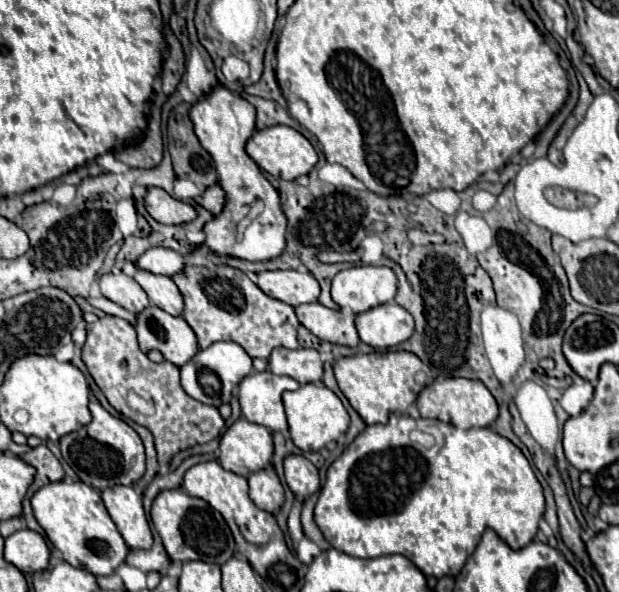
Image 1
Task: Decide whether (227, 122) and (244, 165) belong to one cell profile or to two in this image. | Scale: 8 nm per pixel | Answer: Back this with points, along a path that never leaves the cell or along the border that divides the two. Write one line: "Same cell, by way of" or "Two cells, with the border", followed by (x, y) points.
Same cell, by way of (235, 128)

